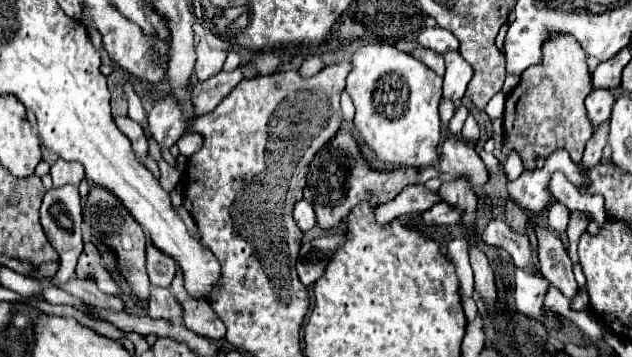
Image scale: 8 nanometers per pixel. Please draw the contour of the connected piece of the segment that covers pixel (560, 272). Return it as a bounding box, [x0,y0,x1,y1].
[536,229,578,303]

